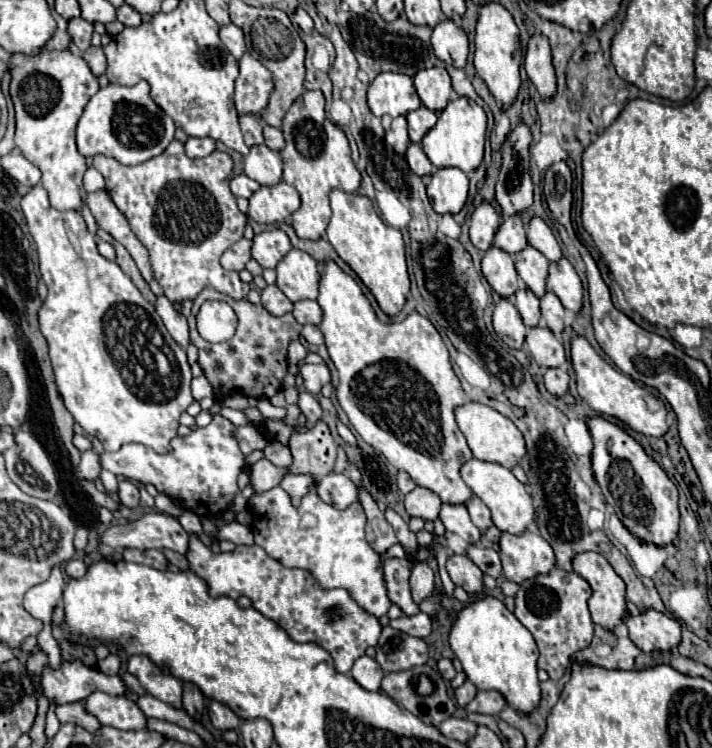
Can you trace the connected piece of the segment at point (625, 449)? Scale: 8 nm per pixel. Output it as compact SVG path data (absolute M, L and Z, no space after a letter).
M597 416L589 418L587 426L593 436L593 472L597 484L615 510L625 528L645 544L667 546L677 542L679 534L679 492L677 486L667 478L661 466L645 454L645 450L617 424Z

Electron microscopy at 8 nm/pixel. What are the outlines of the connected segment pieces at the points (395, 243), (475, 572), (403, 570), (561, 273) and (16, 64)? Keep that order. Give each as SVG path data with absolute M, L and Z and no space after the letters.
M333 188L329 194L329 202L333 216L325 232L327 240L331 242L335 252L351 266L351 270L361 278L361 282L371 290L381 310L387 316L399 314L409 294L409 274L401 232L383 224L383 220L373 208L373 202L367 196L349 194Z
M449 556L447 572L453 584L467 590L467 594L483 592L483 572L467 556Z
M387 558L383 562L383 572L385 572L391 602L397 604L405 616L413 616L415 612L419 612L419 606L413 602L411 592L409 592L409 574L411 574L409 560L407 558Z
M563 258L559 260L559 264L549 266L547 288L561 300L567 310L579 314L583 306L583 284L569 260Z
M69 50L13 54L9 60L9 74L9 94L17 120L17 148L41 170L41 184L49 192L49 202L53 208L61 210L61 200L65 200L65 210L81 210L83 196L87 196L83 188L87 164L75 146L75 124L89 98L99 90L97 76L89 70L81 56L75 56Z

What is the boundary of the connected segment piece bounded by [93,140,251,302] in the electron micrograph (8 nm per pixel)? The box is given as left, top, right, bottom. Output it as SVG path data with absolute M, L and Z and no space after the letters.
M173 140L173 142L167 146L167 152L163 152L163 154L159 154L159 156L155 156L155 158L143 162L143 164L137 164L137 166L125 166L125 164L119 164L115 158L109 158L109 156L95 156L95 158L93 158L93 166L103 174L103 178L105 178L105 190L107 190L107 194L111 196L111 200L115 202L115 206L127 216L127 220L129 220L129 224L131 224L131 230L135 232L135 236L137 236L137 238L145 244L145 248L149 250L151 266L153 266L153 272L155 272L155 280L163 286L165 296L167 296L171 302L195 300L197 294L199 294L205 286L211 286L211 288L215 288L217 292L231 296L233 300L243 300L243 298L249 294L249 290L251 290L249 284L241 282L237 272L227 272L227 270L221 268L221 264L219 264L221 254L223 254L223 252L225 252L235 240L243 238L243 228L245 228L245 224L247 224L247 216L237 208L235 196L233 196L231 190L229 190L229 178L231 178L231 170L233 170L233 160L231 160L231 156L229 156L227 152L217 152L217 150L215 150L215 152L211 152L211 154L205 156L205 158L195 158L195 160L193 160L193 158L187 158L187 156L185 156L183 144L177 142L177 140Z

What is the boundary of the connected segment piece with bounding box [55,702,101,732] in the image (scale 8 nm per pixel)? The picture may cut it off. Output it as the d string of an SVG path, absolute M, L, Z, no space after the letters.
M69 702L69 704L55 706L55 714L57 714L59 722L73 722L73 724L89 730L89 732L95 732L101 728L99 720L95 720L95 716L87 714L81 702Z

